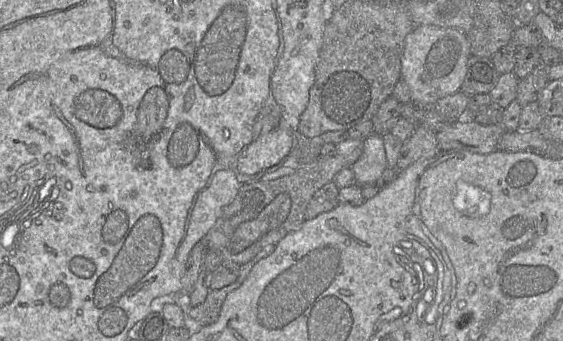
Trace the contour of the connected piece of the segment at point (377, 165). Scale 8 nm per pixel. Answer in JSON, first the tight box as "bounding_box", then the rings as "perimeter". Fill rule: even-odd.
{"bounding_box":[351,133,386,185],"perimeter":[[[373,133],[363,141],[362,154],[351,165],[357,185],[375,184],[386,168],[383,138]]]}

